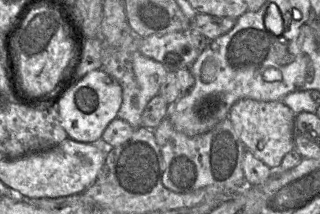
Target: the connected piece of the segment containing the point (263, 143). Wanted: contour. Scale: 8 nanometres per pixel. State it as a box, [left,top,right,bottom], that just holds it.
[228,99,296,170]

